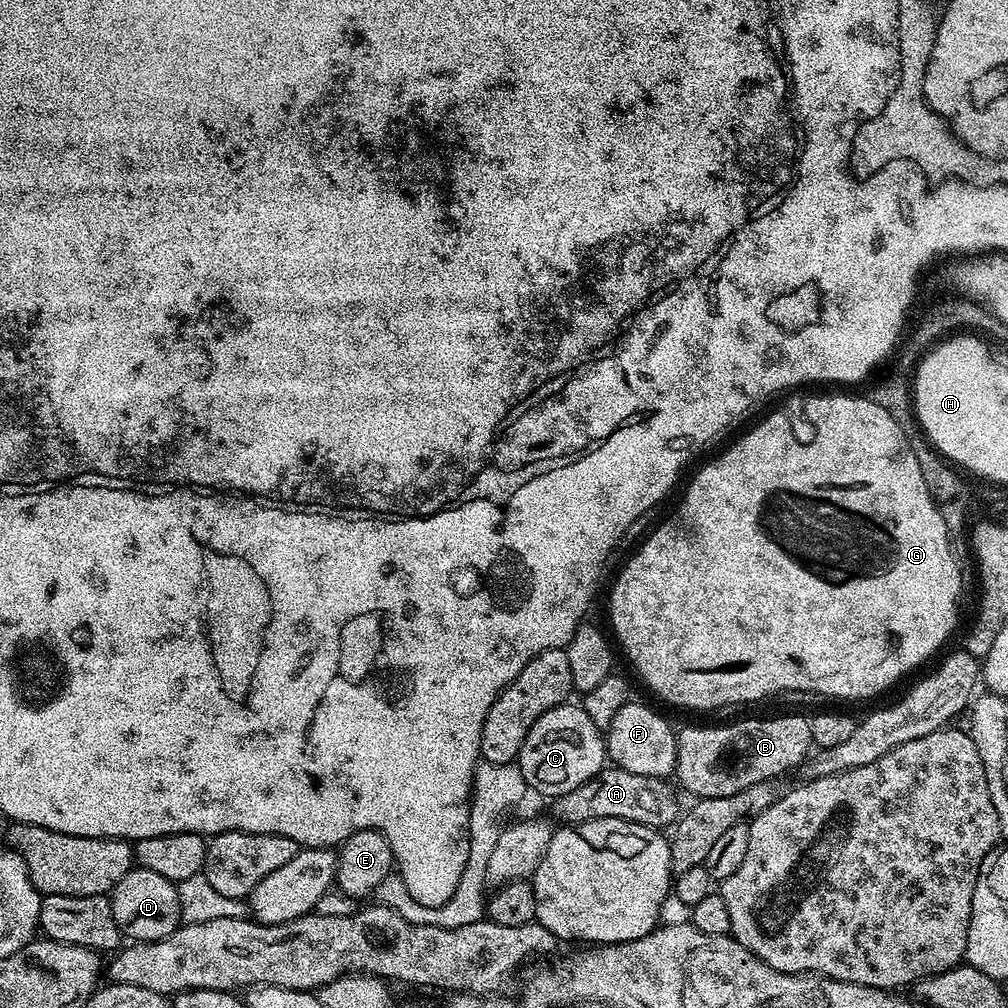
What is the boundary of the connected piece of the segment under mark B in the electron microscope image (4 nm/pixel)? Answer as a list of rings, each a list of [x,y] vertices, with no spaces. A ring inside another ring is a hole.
[[[772,716],[769,720],[740,720],[737,724],[720,724],[717,728],[684,728],[676,732],[675,779],[680,779],[679,787],[693,792],[696,798],[726,798],[746,790],[758,782],[776,780],[791,768],[799,769],[809,759],[814,745],[809,717]]]

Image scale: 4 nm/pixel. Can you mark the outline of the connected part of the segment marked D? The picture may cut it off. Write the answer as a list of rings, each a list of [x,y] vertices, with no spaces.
[[[132,867],[122,878],[122,882],[118,882],[118,886],[112,888],[110,899],[114,910],[114,922],[121,937],[129,941],[161,940],[169,936],[175,928],[181,927],[178,887],[173,881],[162,878],[162,874],[154,874],[154,870]]]

